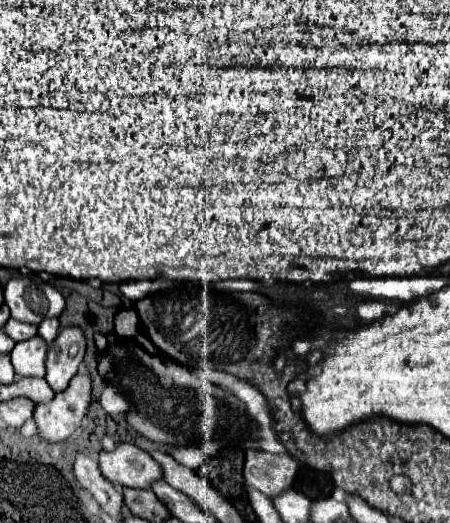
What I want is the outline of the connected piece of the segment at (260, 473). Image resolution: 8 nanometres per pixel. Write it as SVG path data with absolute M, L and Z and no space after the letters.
M256 449L246 451L244 481L246 485L262 491L270 499L290 489L296 475L298 461L292 455L272 455Z

